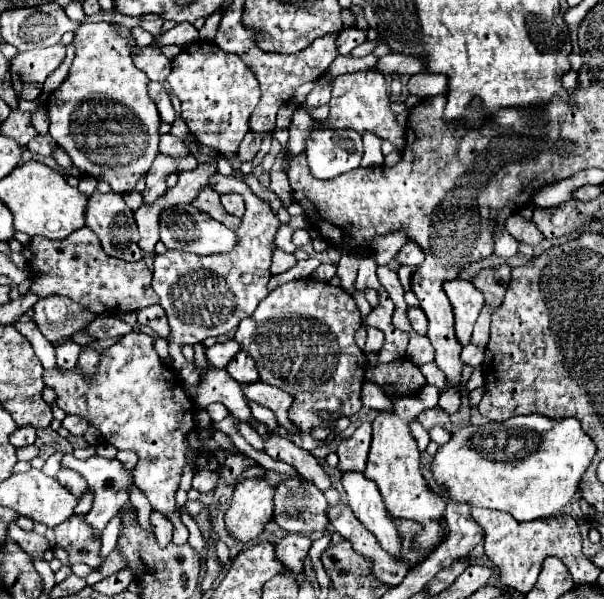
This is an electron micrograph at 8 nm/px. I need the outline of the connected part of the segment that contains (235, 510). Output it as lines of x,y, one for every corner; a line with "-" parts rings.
242,479
234,487
234,497
224,515
226,531
240,543
256,539
272,519
274,487
264,479

